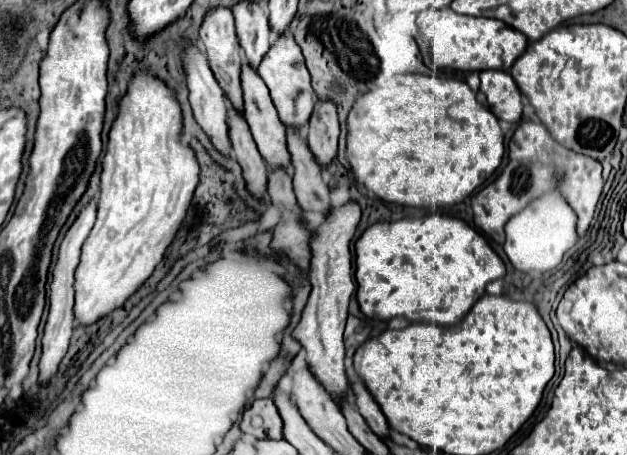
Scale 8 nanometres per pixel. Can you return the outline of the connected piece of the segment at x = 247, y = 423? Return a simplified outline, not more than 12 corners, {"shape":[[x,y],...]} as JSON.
{"shape":[[270,398],[254,400],[240,428],[256,438],[282,438]]}

